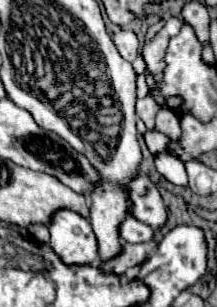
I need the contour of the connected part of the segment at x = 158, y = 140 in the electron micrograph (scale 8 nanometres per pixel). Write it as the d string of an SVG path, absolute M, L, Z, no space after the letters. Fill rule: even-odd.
M145 131L145 143L147 143L147 147L149 147L149 151L151 153L157 153L157 151L167 151L167 143L171 143L167 137L163 137L163 133L159 133L159 131Z

